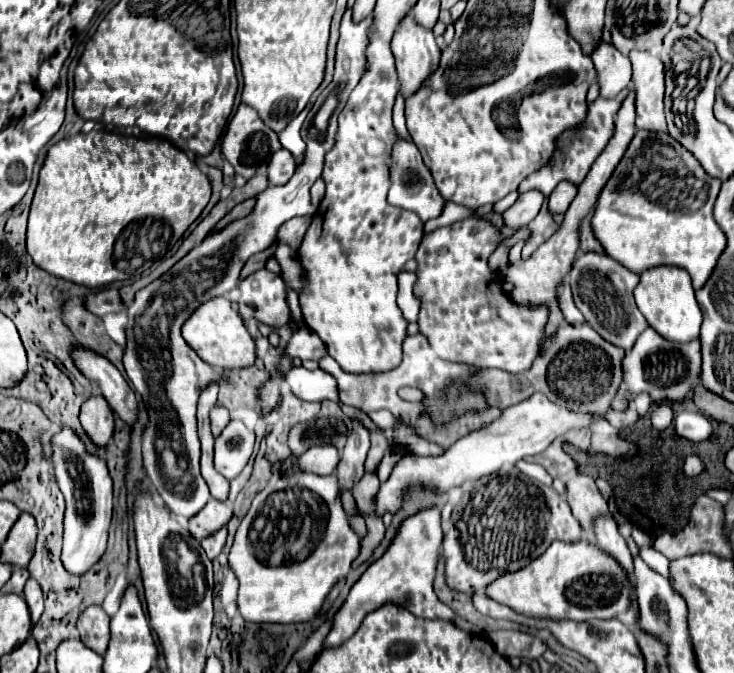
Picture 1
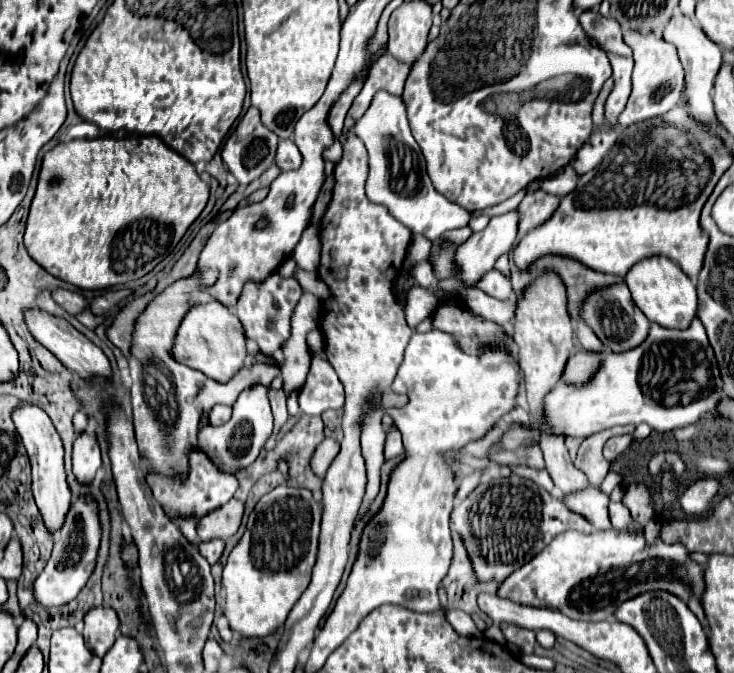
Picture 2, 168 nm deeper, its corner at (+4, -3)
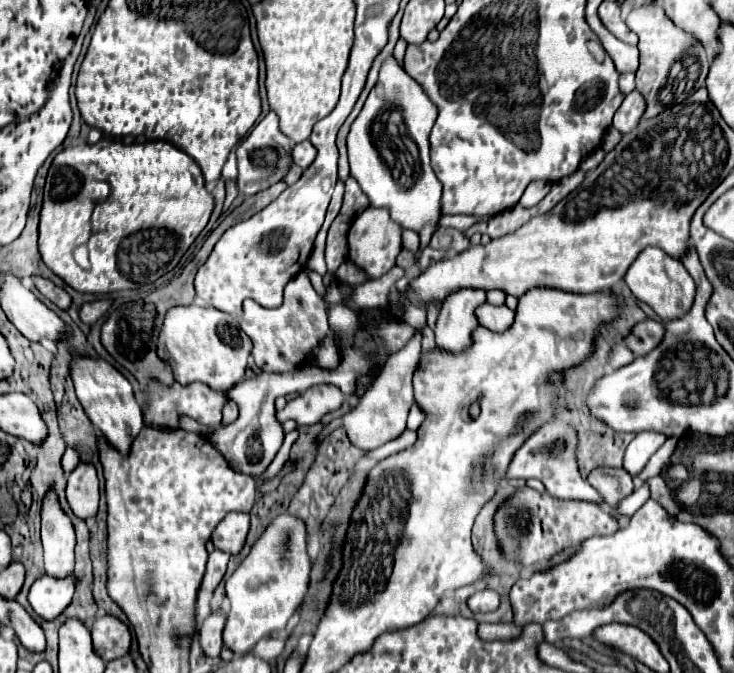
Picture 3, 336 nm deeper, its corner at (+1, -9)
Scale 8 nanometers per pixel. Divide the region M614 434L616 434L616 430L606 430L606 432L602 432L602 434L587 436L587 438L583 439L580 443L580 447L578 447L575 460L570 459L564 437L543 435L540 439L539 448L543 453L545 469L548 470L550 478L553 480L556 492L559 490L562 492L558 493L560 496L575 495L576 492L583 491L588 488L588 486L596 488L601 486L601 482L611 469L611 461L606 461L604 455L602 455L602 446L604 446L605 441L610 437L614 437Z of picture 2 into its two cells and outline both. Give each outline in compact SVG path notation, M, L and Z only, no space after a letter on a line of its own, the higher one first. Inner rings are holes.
M606 430L602 434L592 434L583 439L578 447L576 459L573 460L574 467L586 474L590 485L596 488L611 469L611 461L606 461L602 446L610 437L614 437L616 430Z
M544 434L540 439L539 448L543 453L545 469L555 485L555 490L560 496L575 495L588 488L590 481L584 472L574 467L566 449L565 438Z

